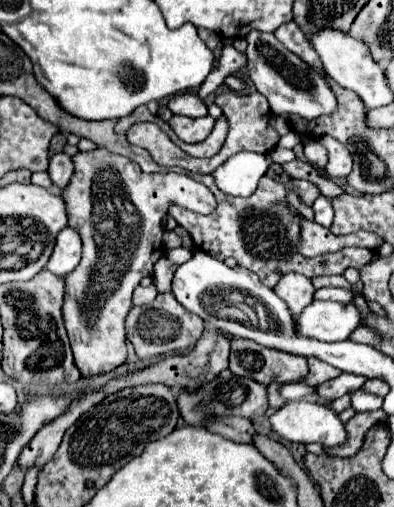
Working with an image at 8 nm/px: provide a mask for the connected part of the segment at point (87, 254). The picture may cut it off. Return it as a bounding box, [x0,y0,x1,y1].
[61,148,215,378]

